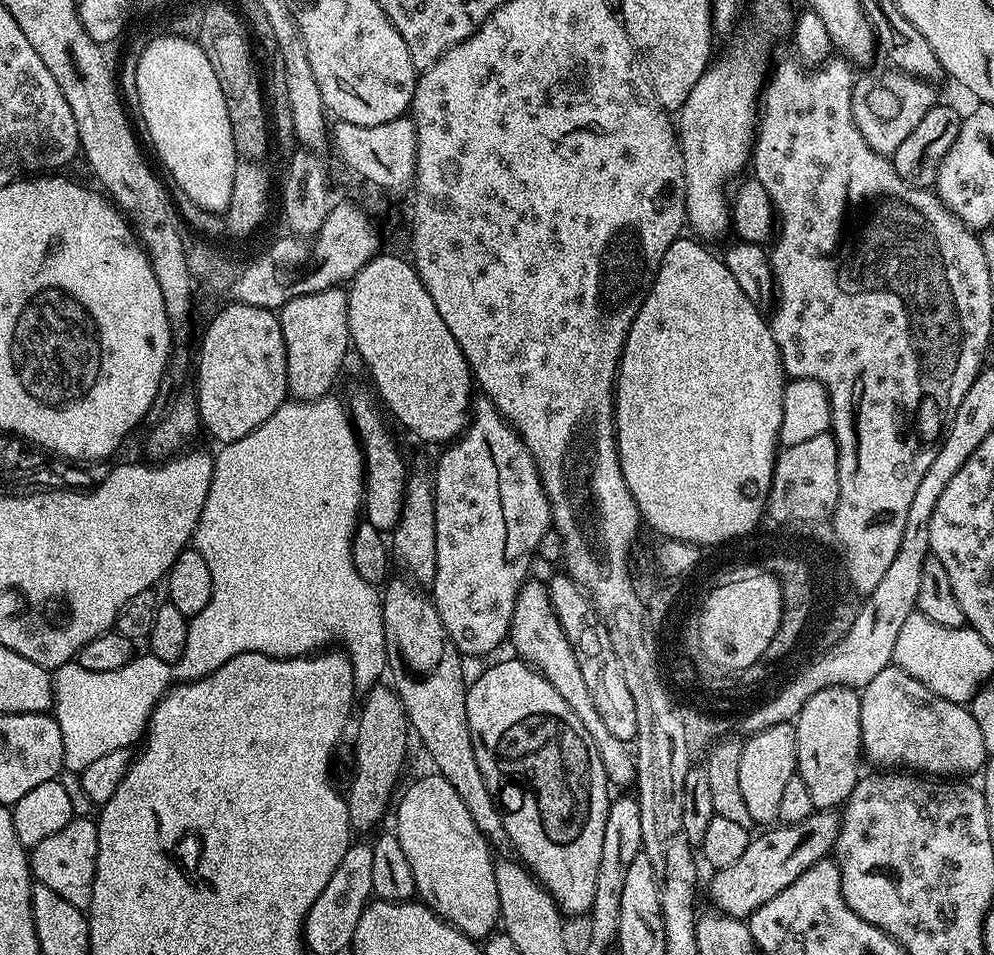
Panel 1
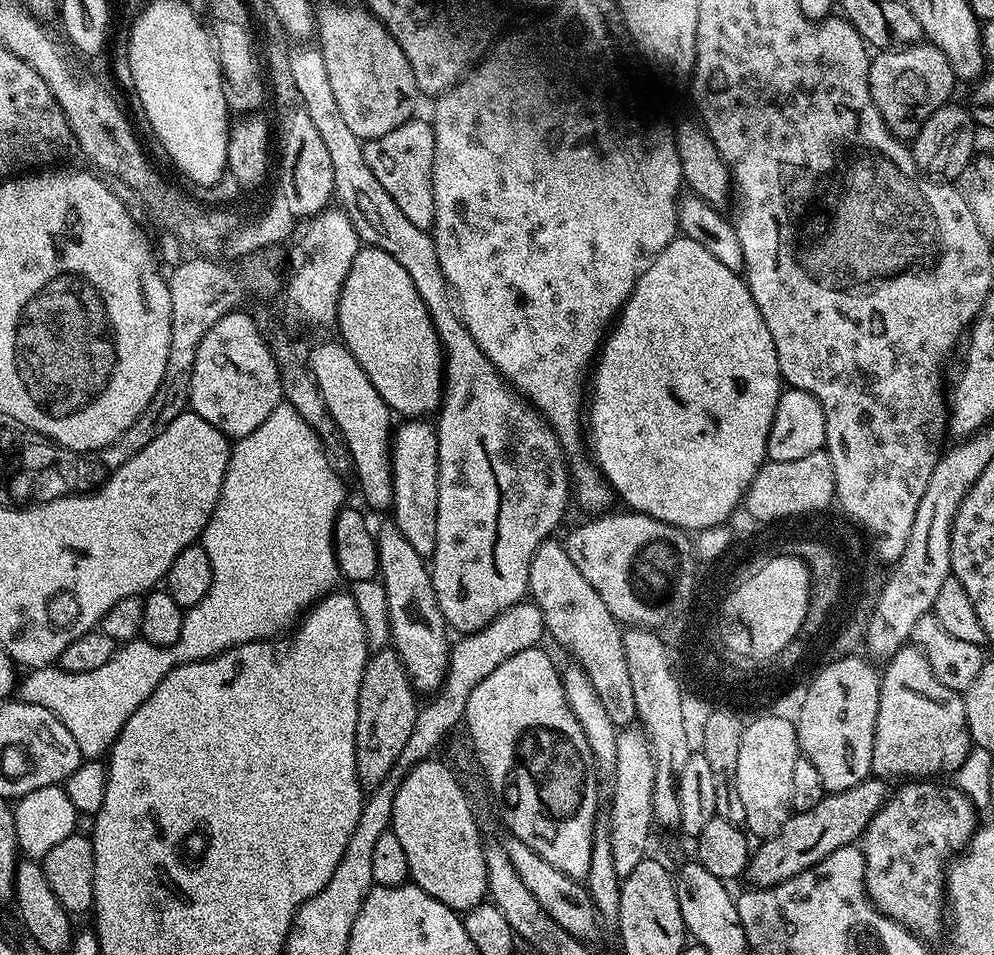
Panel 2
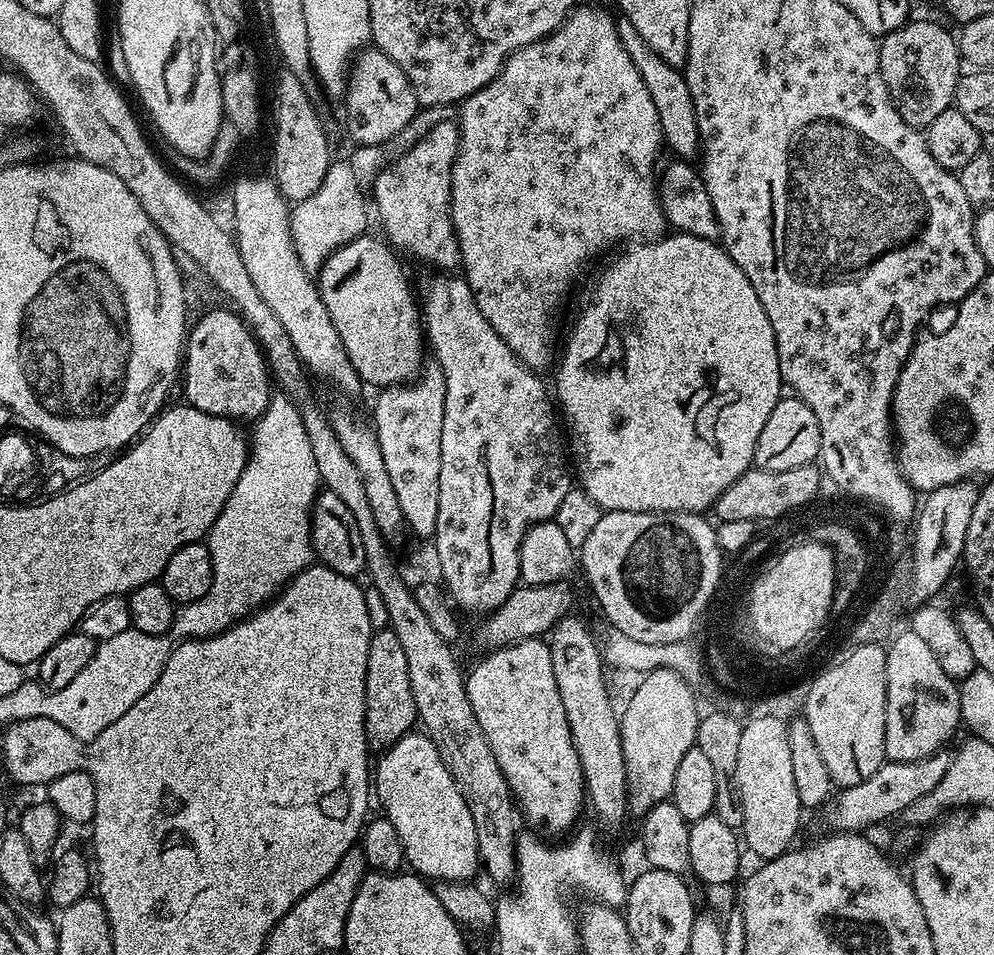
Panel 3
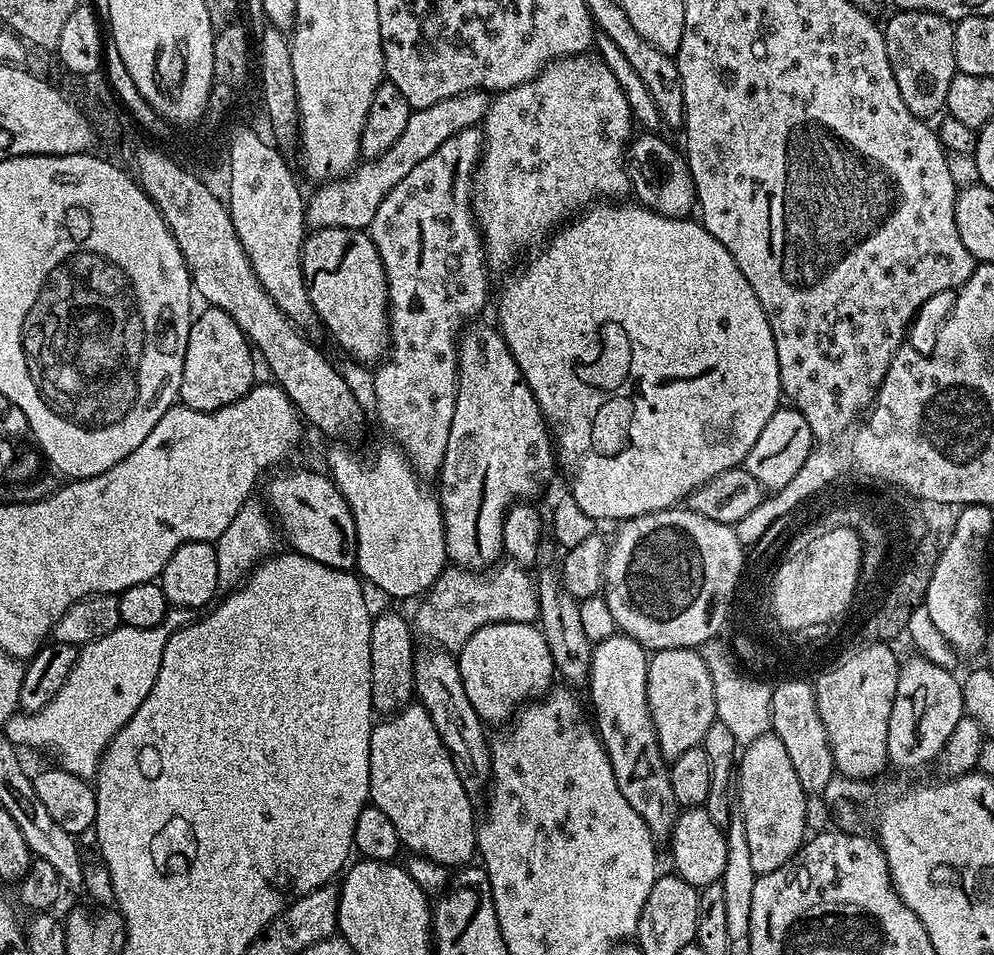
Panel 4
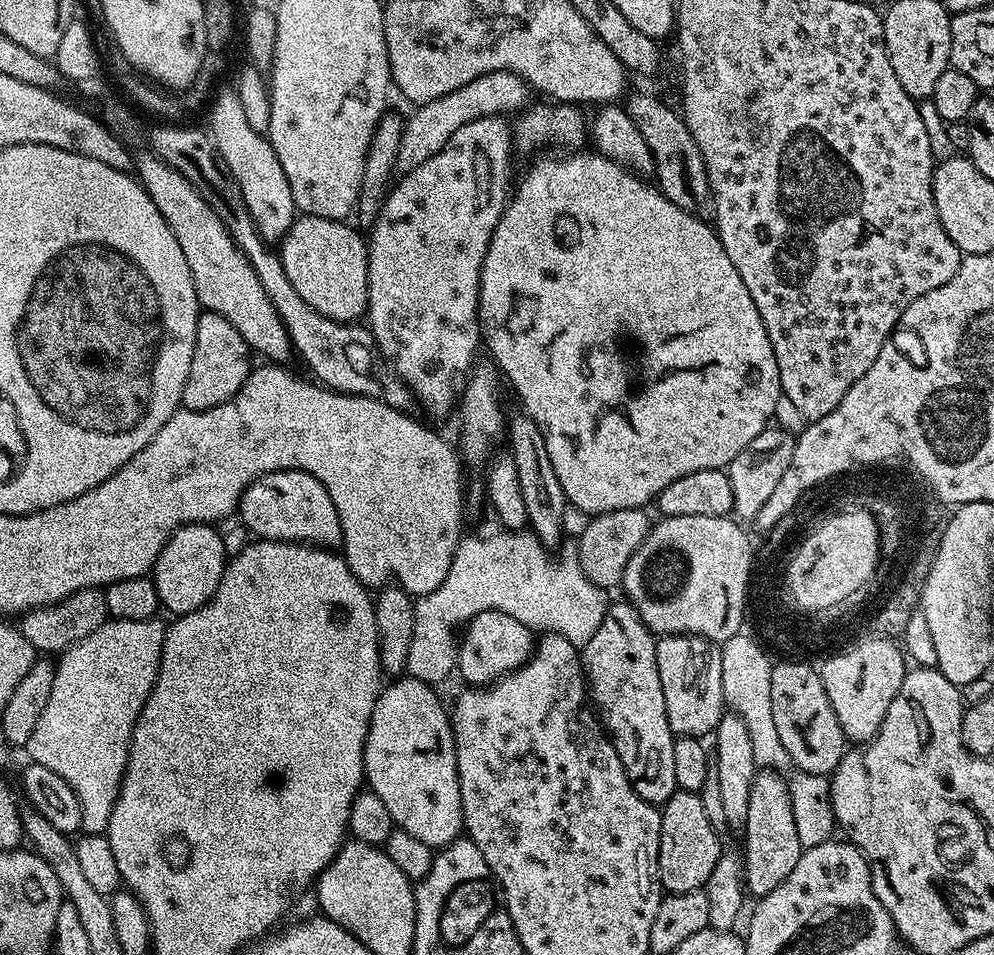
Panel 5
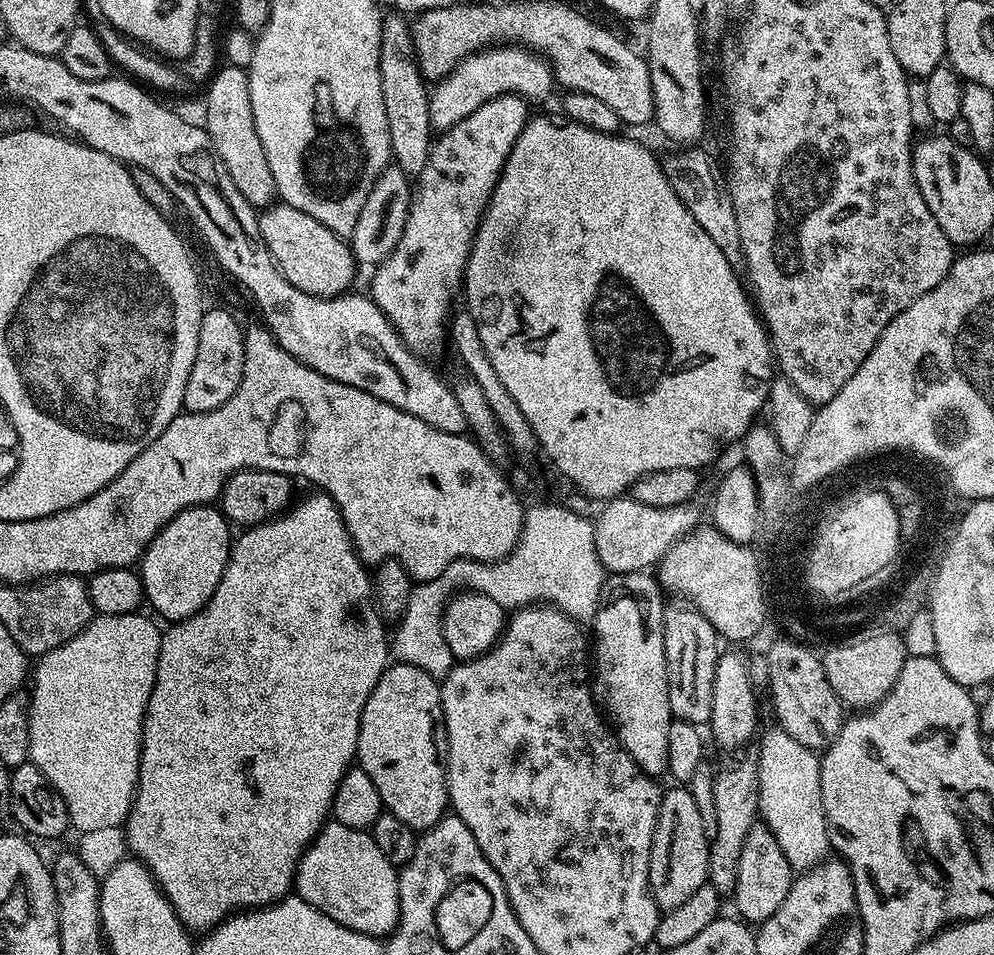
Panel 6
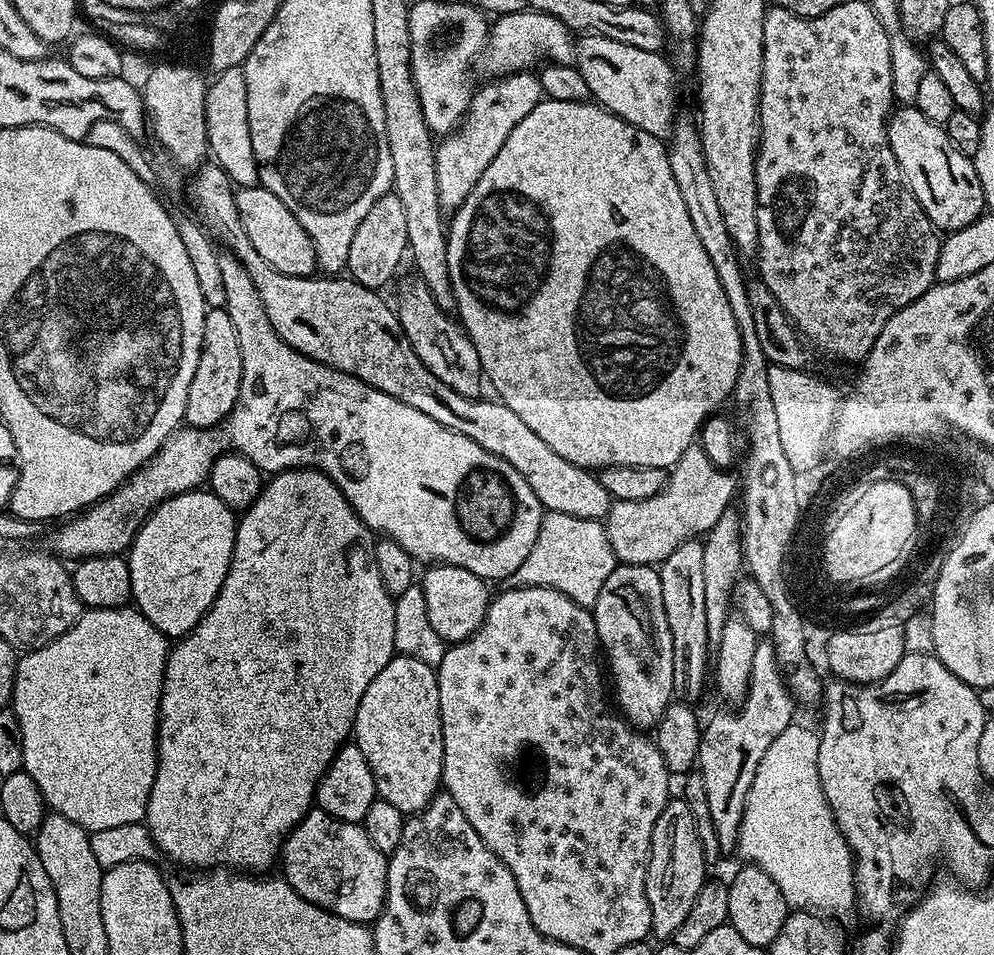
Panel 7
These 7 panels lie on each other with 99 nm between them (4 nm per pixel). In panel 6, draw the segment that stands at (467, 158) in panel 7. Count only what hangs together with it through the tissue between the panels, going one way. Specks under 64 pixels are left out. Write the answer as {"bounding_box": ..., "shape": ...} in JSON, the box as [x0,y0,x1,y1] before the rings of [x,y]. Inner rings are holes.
{"bounding_box":[370,92,530,358],"shape":[[[513,92],[505,96],[494,98],[490,102],[486,102],[482,106],[478,106],[478,110],[474,110],[474,114],[470,114],[466,118],[462,118],[462,122],[458,122],[449,130],[443,133],[431,145],[431,152],[428,155],[428,161],[425,168],[421,170],[418,179],[414,184],[412,194],[412,202],[408,206],[408,217],[405,220],[405,226],[402,230],[402,236],[398,238],[398,244],[394,246],[394,250],[380,264],[375,265],[372,276],[372,289],[370,295],[372,300],[378,306],[378,310],[382,310],[382,314],[386,316],[388,321],[394,326],[394,330],[400,337],[404,339],[404,344],[411,352],[415,352],[421,358],[432,358],[428,356],[436,356],[443,350],[444,344],[446,348],[446,325],[450,319],[450,307],[448,302],[451,300],[452,288],[459,289],[464,283],[464,267],[468,261],[468,255],[472,249],[472,240],[476,236],[476,227],[480,224],[480,217],[484,214],[484,209],[488,207],[488,199],[491,198],[492,192],[496,189],[496,183],[500,177],[500,172],[504,168],[504,163],[508,161],[508,155],[513,146],[516,145],[516,139],[522,134],[522,130],[527,126],[530,119],[529,101],[522,96],[515,96]]]}

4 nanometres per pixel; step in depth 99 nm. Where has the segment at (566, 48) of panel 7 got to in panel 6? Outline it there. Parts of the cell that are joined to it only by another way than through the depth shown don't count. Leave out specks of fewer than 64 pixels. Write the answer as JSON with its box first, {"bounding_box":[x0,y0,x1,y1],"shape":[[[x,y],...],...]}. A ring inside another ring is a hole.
{"bounding_box":[428,46,554,133],"shape":[[[493,46],[467,56],[453,72],[431,89],[428,97],[429,122],[437,133],[449,132],[462,118],[474,114],[478,106],[513,92],[529,102],[544,100],[554,89],[551,63],[523,46]]]}

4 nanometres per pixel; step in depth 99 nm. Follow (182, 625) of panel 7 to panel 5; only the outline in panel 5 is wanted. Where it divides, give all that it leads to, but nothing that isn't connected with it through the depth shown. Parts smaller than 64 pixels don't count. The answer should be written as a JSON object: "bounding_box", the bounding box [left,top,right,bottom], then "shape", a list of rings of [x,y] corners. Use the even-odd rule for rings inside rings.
{"bounding_box":[150,522,226,614],"shape":[[[199,522],[183,525],[172,533],[160,552],[150,579],[156,583],[161,605],[169,608],[172,614],[198,610],[215,594],[226,567],[224,536],[216,530],[211,524]]]}

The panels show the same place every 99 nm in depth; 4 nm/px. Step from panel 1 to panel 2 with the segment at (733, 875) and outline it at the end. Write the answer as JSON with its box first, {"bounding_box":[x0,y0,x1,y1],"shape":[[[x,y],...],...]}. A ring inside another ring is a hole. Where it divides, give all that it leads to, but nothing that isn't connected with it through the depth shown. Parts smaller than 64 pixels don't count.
{"bounding_box":[747,778,890,888],"shape":[[[869,778],[858,786],[850,786],[850,790],[827,793],[822,802],[810,810],[793,812],[778,834],[761,839],[757,848],[755,845],[748,861],[747,883],[758,888],[772,888],[802,874],[802,870],[810,870],[810,866],[822,862],[826,854],[834,854],[834,850],[842,850],[847,844],[856,844],[889,795],[890,788],[882,781]]]}

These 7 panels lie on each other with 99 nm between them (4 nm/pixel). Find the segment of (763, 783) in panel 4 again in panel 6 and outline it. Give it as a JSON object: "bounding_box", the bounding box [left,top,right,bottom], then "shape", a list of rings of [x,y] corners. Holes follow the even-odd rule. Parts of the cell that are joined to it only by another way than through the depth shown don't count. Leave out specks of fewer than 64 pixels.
{"bounding_box":[736,826,794,926],"shape":[[[754,826],[750,834],[746,834],[746,846],[742,846],[742,858],[738,858],[738,878],[736,879],[736,908],[739,919],[752,926],[759,926],[769,920],[786,902],[786,894],[790,894],[794,870],[790,862],[786,862],[786,854],[782,854],[782,846],[774,838],[767,826]]]}

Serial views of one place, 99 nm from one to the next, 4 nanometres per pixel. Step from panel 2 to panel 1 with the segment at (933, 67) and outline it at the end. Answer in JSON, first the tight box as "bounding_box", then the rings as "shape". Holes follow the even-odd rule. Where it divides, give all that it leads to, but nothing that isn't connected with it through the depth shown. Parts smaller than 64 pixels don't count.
{"bounding_box":[852,66,938,157],"shape":[[[883,66],[877,72],[864,70],[856,76],[856,85],[852,88],[852,117],[866,138],[866,146],[878,154],[891,157],[902,141],[922,122],[928,111],[938,102],[938,96],[931,83],[911,76],[900,69]]]}

